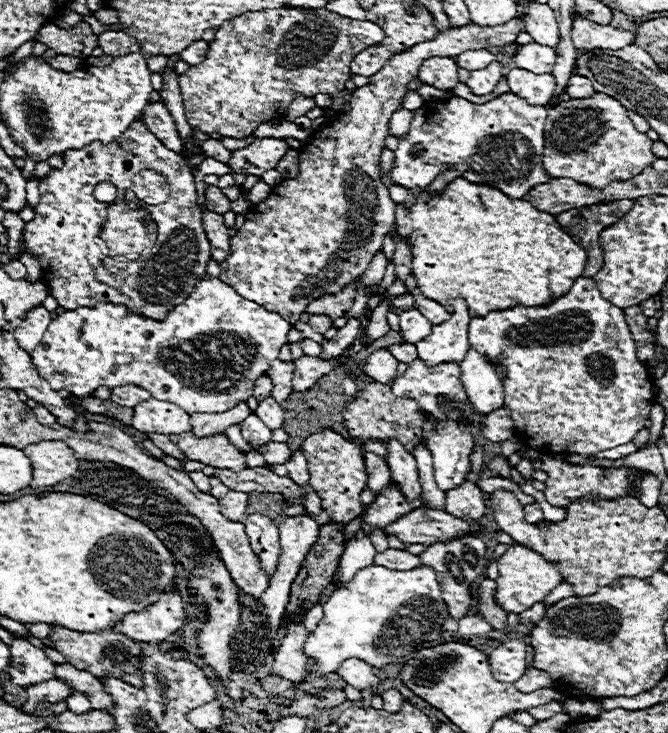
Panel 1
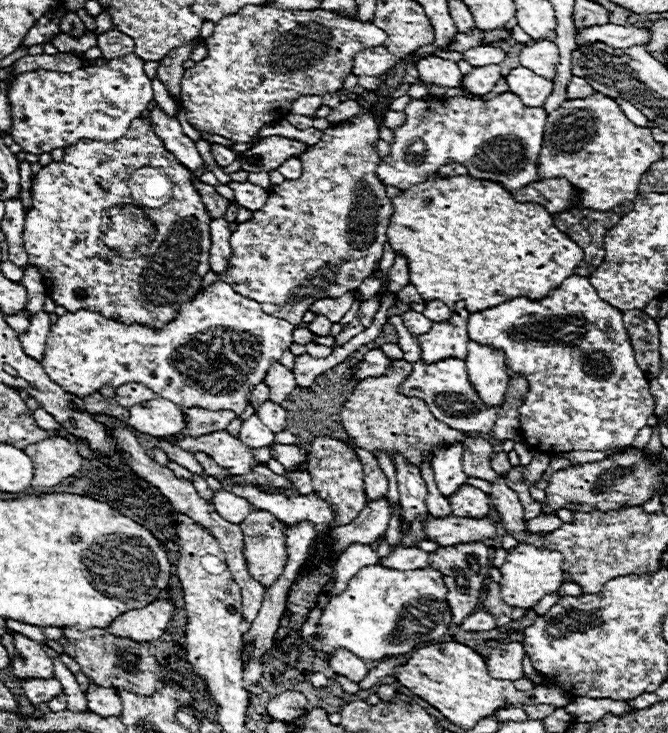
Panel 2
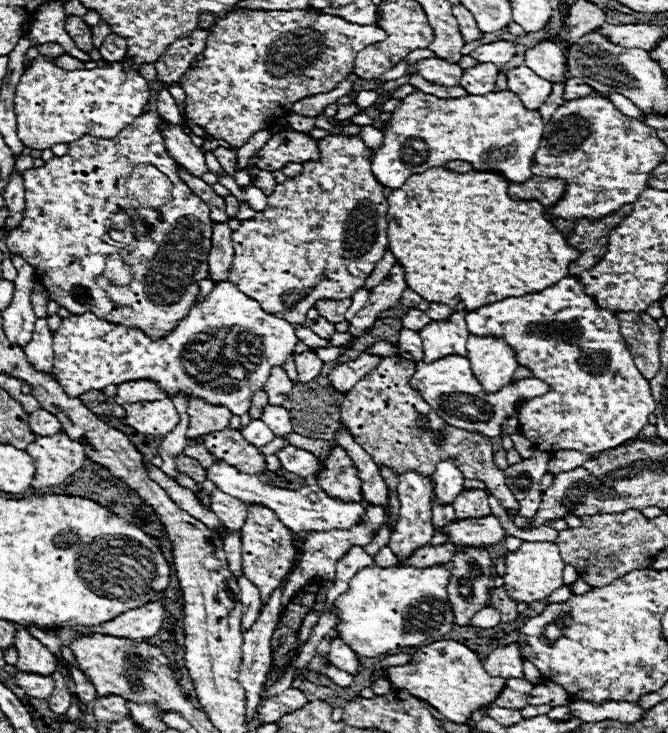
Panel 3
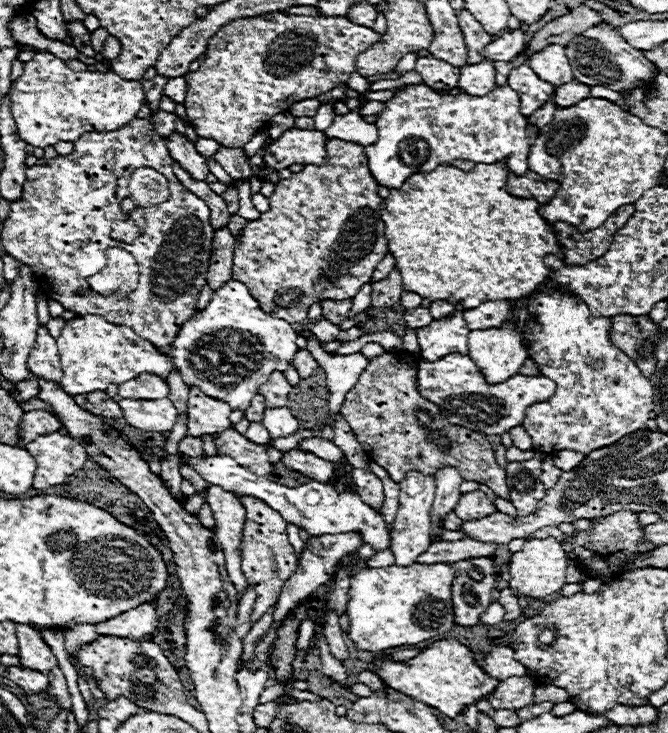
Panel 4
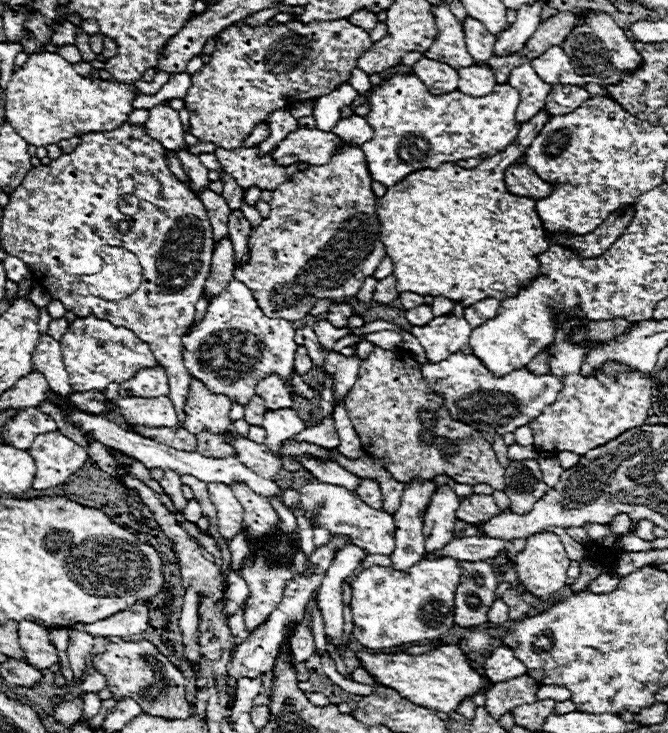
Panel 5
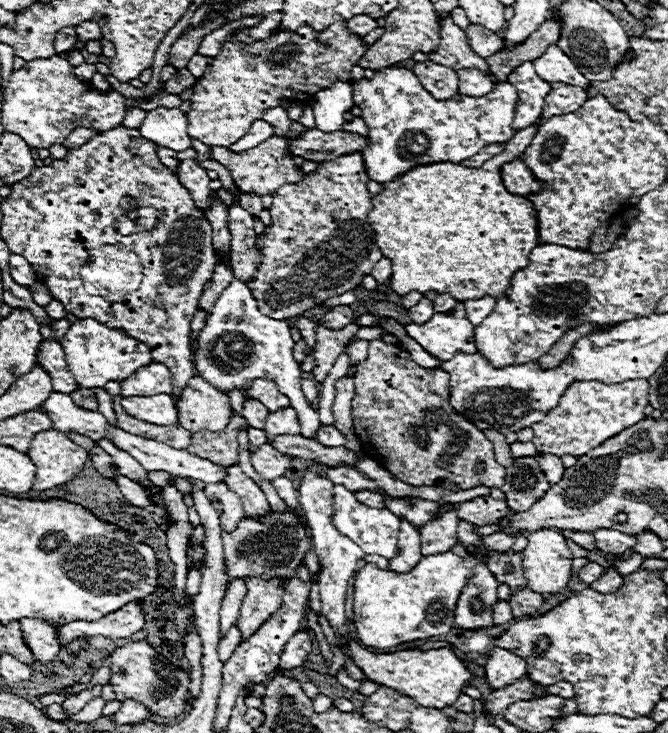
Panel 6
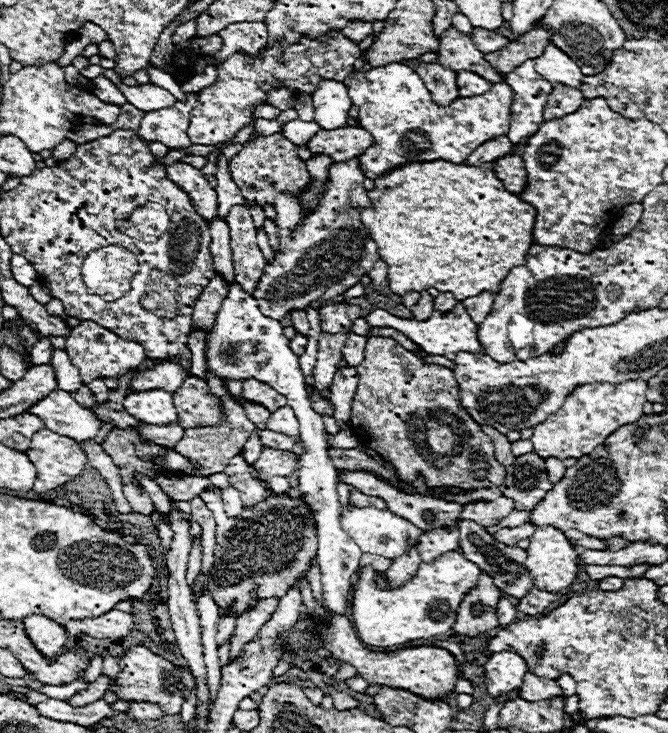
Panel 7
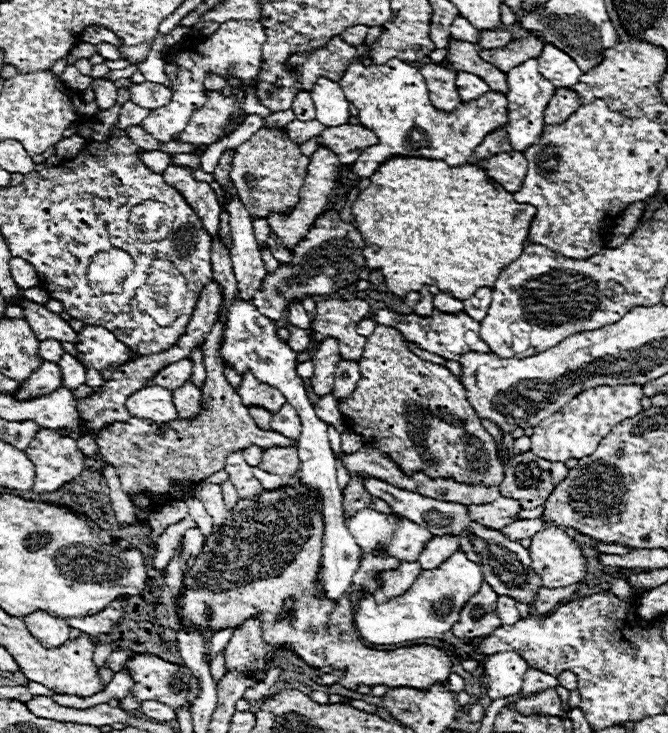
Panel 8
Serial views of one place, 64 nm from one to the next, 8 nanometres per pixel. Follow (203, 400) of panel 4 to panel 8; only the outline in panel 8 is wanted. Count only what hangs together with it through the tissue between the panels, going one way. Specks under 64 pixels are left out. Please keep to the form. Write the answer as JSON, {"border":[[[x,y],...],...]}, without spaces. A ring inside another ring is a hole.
{"border":[[[190,380],[174,390],[174,406],[178,408],[178,418],[192,418],[200,410],[202,390],[196,388]]]}

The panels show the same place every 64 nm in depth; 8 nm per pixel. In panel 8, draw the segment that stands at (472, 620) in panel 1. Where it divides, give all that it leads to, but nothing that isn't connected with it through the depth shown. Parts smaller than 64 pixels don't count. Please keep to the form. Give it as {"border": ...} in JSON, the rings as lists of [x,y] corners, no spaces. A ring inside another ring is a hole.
{"border":[[[498,596],[498,616],[500,616],[502,624],[506,624],[506,626],[516,624],[520,620],[516,600],[510,596]]]}

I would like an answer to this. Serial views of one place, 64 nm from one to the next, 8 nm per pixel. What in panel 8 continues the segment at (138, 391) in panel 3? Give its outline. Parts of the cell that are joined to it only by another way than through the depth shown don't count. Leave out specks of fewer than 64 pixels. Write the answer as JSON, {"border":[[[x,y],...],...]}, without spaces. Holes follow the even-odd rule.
{"border":[[[178,360],[172,366],[162,368],[162,372],[158,372],[158,376],[154,376],[154,380],[150,380],[148,384],[158,384],[162,388],[170,388],[176,390],[178,386],[182,386],[186,380],[190,380],[192,376],[192,360]]]}

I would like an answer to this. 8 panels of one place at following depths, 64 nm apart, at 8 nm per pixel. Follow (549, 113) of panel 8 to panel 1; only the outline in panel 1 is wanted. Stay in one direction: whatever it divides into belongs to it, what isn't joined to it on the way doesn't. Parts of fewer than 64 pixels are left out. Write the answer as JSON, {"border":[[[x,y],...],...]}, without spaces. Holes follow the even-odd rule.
{"border":[[[572,76],[570,84],[566,88],[566,94],[570,98],[586,98],[586,96],[594,94],[594,88],[592,88],[592,82],[586,80],[584,76]]]}

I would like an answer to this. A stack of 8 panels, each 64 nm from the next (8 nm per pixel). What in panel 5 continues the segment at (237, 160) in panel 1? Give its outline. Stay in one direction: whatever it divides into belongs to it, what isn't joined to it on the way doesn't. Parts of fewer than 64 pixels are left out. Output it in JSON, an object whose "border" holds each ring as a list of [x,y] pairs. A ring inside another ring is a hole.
{"border":[[[298,128],[278,144],[274,158],[282,166],[290,166],[292,162],[308,162],[312,166],[320,166],[330,162],[334,152],[346,144],[346,140],[332,132]]]}

